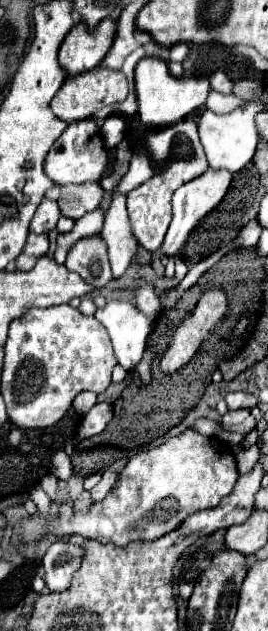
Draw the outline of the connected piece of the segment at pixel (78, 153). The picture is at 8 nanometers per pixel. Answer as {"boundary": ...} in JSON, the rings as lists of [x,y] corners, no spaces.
{"boundary":[[[83,120],[69,124],[59,140],[51,146],[47,158],[45,158],[45,174],[55,184],[83,184],[83,182],[99,182],[107,170],[109,164],[109,152],[105,148],[103,136],[99,126],[93,120]]]}

